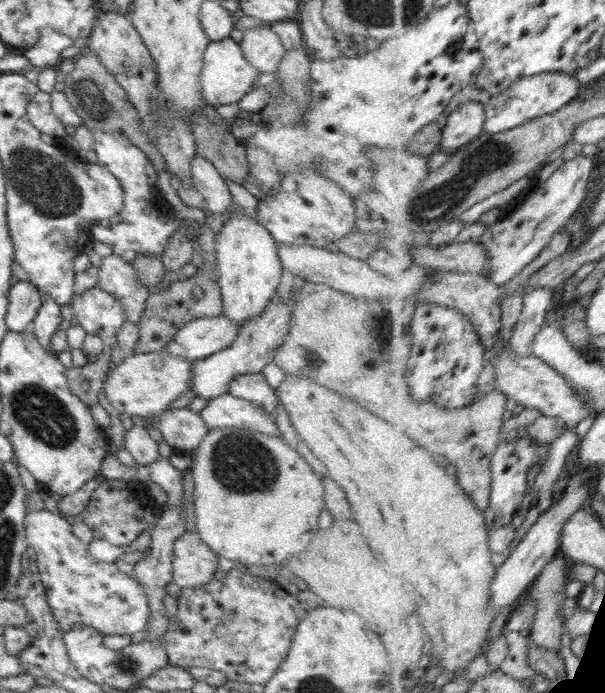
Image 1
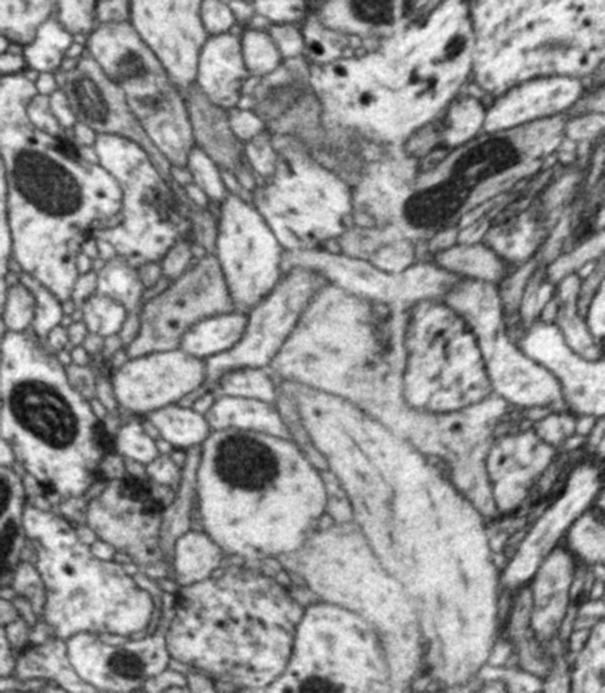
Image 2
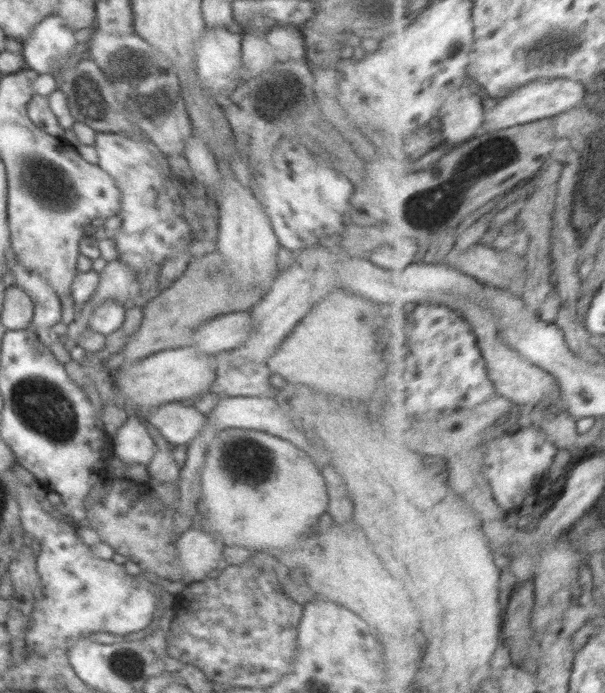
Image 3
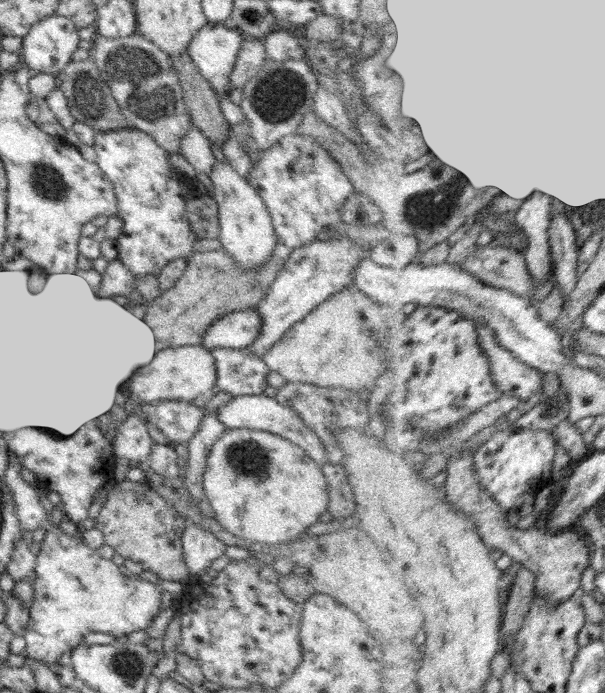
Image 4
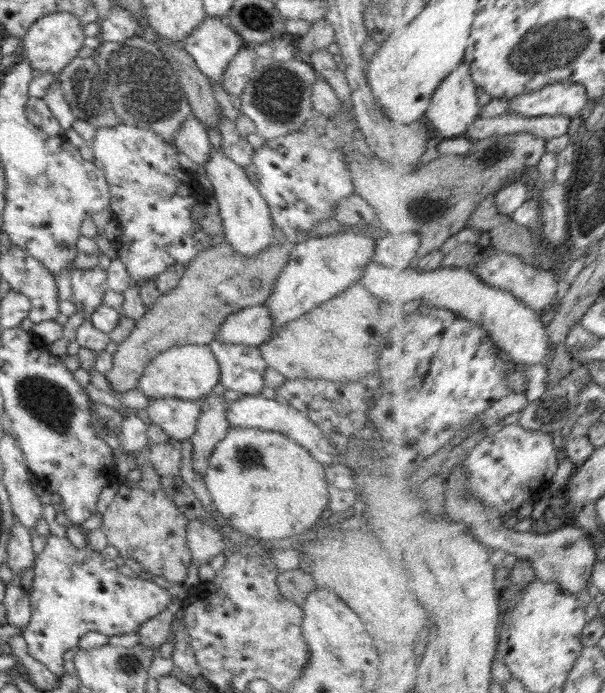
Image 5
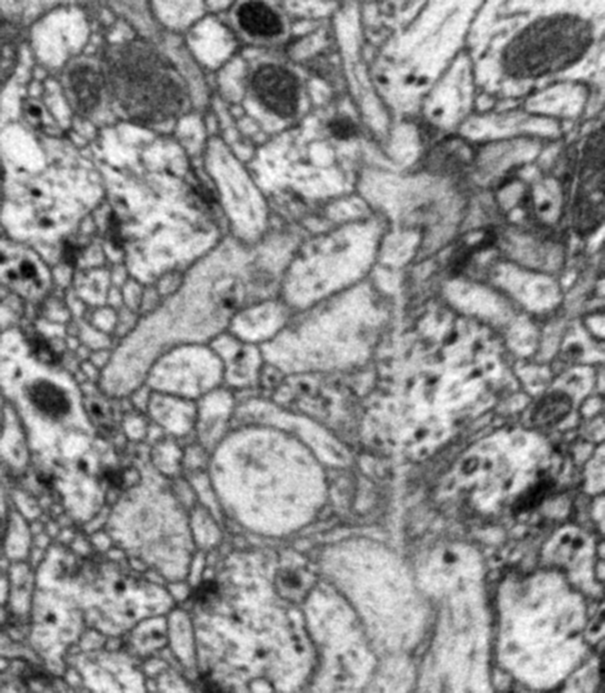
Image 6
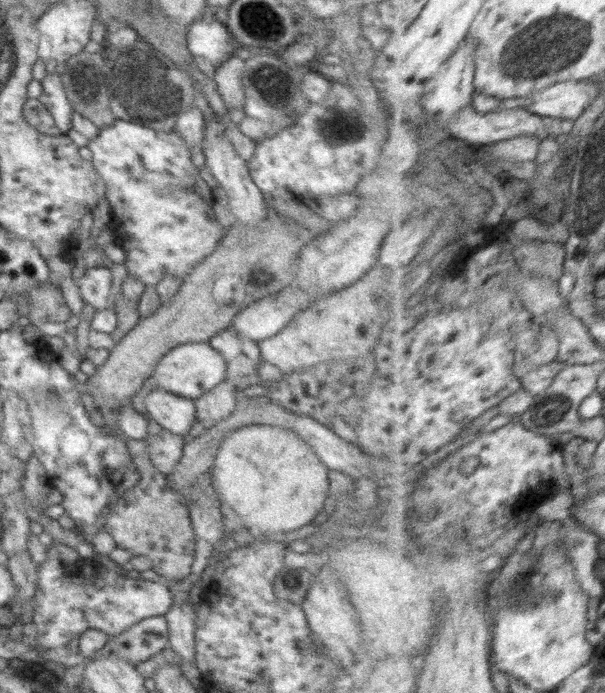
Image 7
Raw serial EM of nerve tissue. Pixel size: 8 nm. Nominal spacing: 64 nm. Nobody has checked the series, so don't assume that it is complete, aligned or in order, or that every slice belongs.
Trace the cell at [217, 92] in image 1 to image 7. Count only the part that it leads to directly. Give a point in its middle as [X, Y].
[210, 40]

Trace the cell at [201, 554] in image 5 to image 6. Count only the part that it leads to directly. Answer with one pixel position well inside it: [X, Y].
[208, 536]

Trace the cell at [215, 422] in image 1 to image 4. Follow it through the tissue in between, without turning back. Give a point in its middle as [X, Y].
[262, 413]

